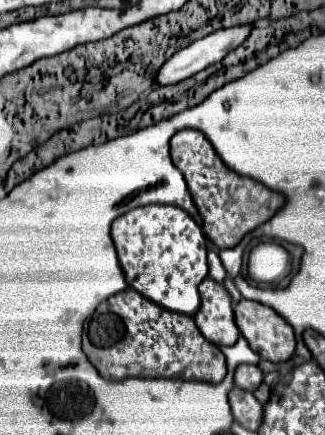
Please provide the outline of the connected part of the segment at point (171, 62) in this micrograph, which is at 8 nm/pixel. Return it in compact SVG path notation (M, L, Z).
M250 23L250 27L228 27L222 31L214 31L204 39L198 39L192 45L180 49L158 71L158 77L156 77L158 85L178 83L190 75L196 75L208 65L218 63L234 47L238 47L238 43L242 43L252 29L254 29L254 23Z

